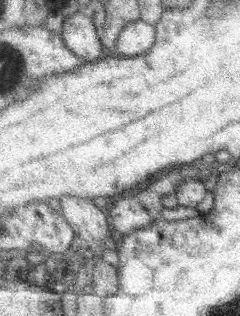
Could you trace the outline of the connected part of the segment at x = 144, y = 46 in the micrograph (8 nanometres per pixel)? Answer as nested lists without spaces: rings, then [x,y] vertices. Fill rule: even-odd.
[[[142,17],[130,23],[122,31],[119,51],[123,56],[137,57],[154,49],[158,40],[158,27],[145,21]]]

